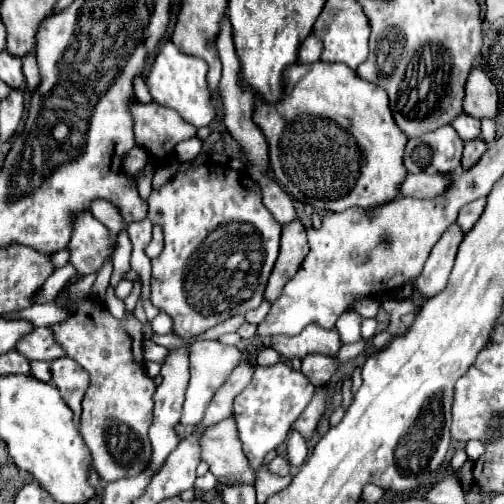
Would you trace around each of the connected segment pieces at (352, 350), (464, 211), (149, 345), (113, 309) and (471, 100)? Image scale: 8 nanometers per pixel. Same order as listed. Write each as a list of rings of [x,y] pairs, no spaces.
[[[358,341],[358,343],[352,343],[352,345],[342,345],[336,357],[340,359],[340,363],[346,363],[346,361],[362,355],[364,349],[366,349],[366,343],[364,341]]]
[[[486,199],[472,201],[472,203],[468,203],[468,205],[464,205],[464,207],[460,209],[460,217],[456,219],[456,223],[458,223],[458,227],[460,227],[464,233],[468,233],[468,231],[474,227],[474,223],[478,221],[480,213],[484,211],[484,201],[486,201]]]
[[[144,341],[143,357],[145,361],[158,361],[164,363],[164,357],[168,355],[168,351],[160,345],[156,345],[151,341]]]
[[[108,287],[108,293],[106,293],[106,307],[108,307],[108,311],[110,311],[112,317],[116,317],[116,319],[124,319],[124,317],[126,317],[124,303],[122,303],[120,299],[116,299],[114,287]]]
[[[474,67],[466,81],[464,113],[476,119],[496,119],[498,115],[498,93],[490,77]]]

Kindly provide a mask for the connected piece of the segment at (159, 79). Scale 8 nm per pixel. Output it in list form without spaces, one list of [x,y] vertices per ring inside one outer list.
[[[168,41],[162,45],[158,57],[154,59],[146,85],[156,103],[178,111],[186,123],[200,129],[200,127],[208,127],[216,117],[216,107],[212,105],[212,93],[208,87],[206,73],[208,73],[206,61],[182,53],[172,41]]]

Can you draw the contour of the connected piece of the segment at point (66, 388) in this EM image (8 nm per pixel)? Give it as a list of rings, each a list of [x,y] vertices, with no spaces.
[[[64,357],[52,363],[52,383],[58,387],[66,405],[74,411],[74,421],[80,421],[80,401],[88,389],[88,373],[76,361]]]

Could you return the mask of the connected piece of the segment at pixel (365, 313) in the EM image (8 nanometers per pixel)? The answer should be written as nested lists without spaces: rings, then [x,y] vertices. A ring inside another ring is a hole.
[[[365,298],[358,303],[354,303],[350,310],[354,310],[360,315],[362,318],[374,318],[380,307],[380,301],[376,298]]]

